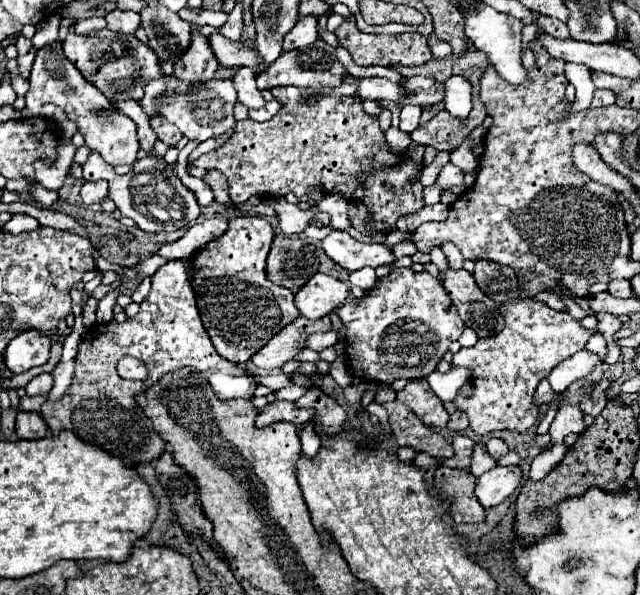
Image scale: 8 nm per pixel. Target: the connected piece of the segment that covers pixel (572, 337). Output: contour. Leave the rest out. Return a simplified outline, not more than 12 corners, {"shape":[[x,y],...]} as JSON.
{"shape":[[536,300],[502,304],[500,334],[462,348],[478,436],[530,430],[532,398],[590,336]]}

